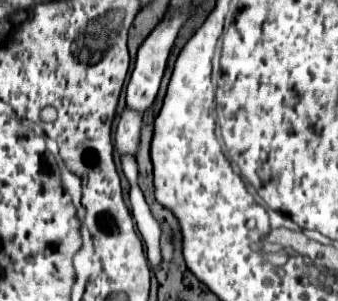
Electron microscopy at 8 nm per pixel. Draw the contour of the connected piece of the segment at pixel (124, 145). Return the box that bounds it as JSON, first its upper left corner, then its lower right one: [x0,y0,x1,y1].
[115,107,143,157]

